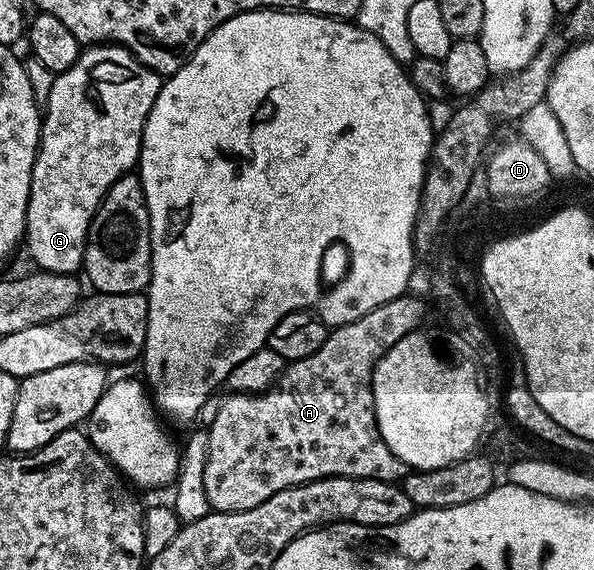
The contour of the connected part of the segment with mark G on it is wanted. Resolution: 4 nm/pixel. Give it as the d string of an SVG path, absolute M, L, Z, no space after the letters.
M94 45L85 48L80 58L64 73L57 73L51 78L52 86L48 89L48 109L43 110L42 124L40 127L40 149L36 153L36 162L32 168L32 182L30 183L30 199L28 200L28 214L24 224L26 234L26 249L37 261L39 268L45 273L71 273L73 275L81 272L84 264L84 248L88 242L88 228L92 226L92 216L104 202L104 196L110 191L110 187L119 177L131 174L137 168L140 159L140 144L142 143L142 131L146 127L146 119L154 107L154 99L158 95L162 84L161 74L155 73L150 67L146 67L132 54L129 49L120 45Z

